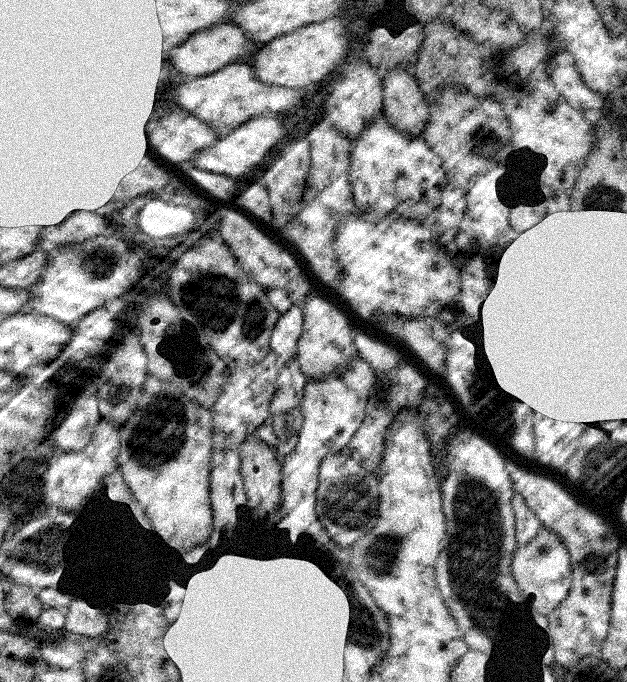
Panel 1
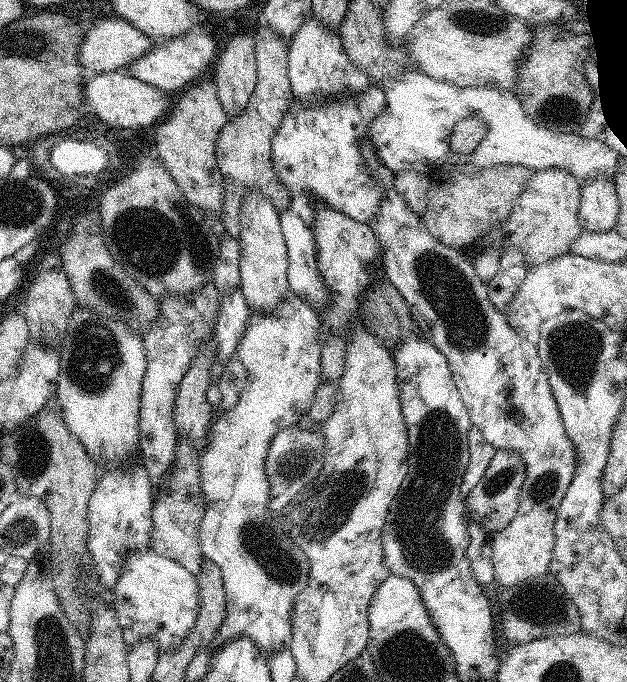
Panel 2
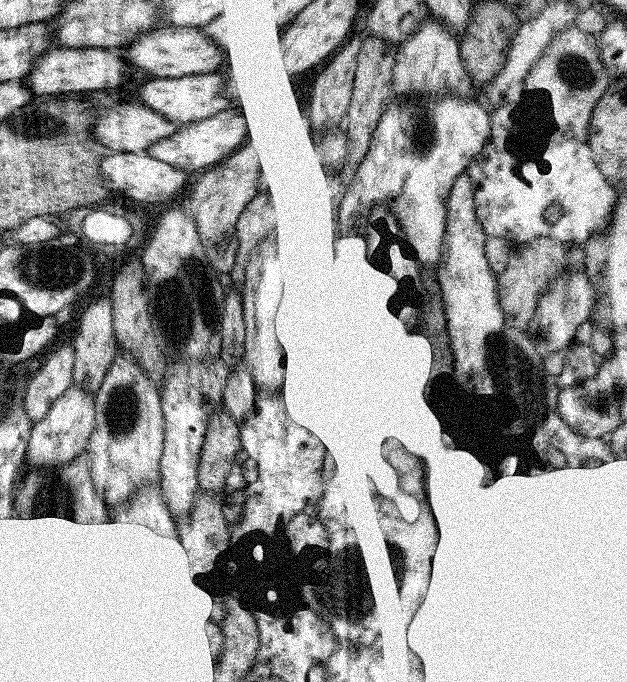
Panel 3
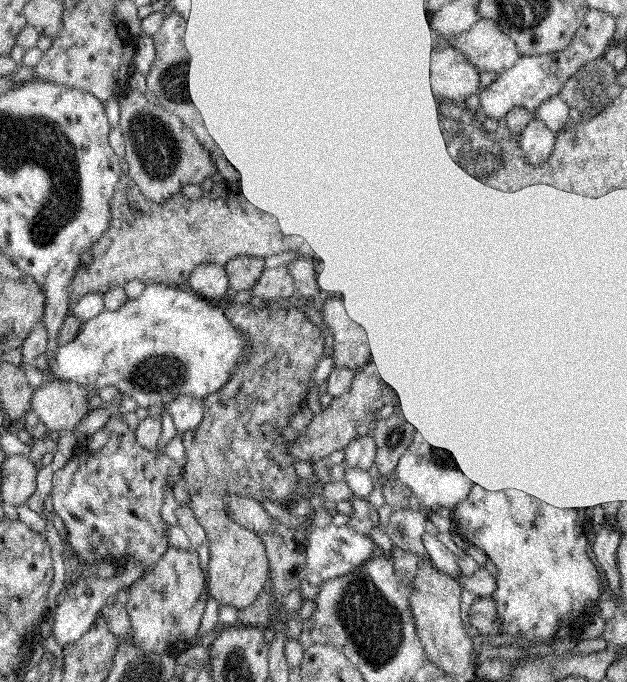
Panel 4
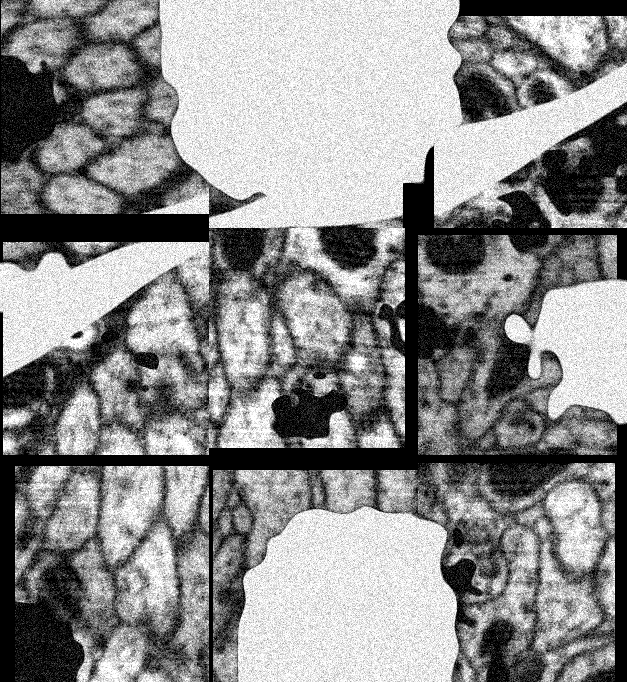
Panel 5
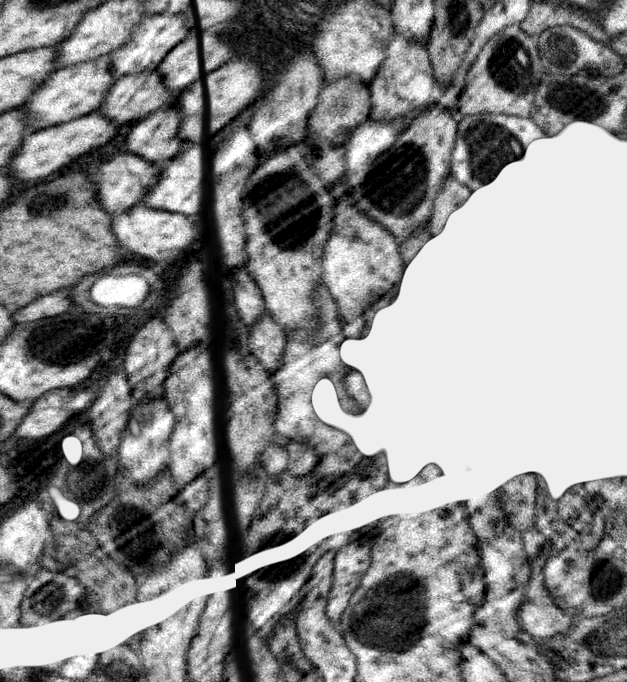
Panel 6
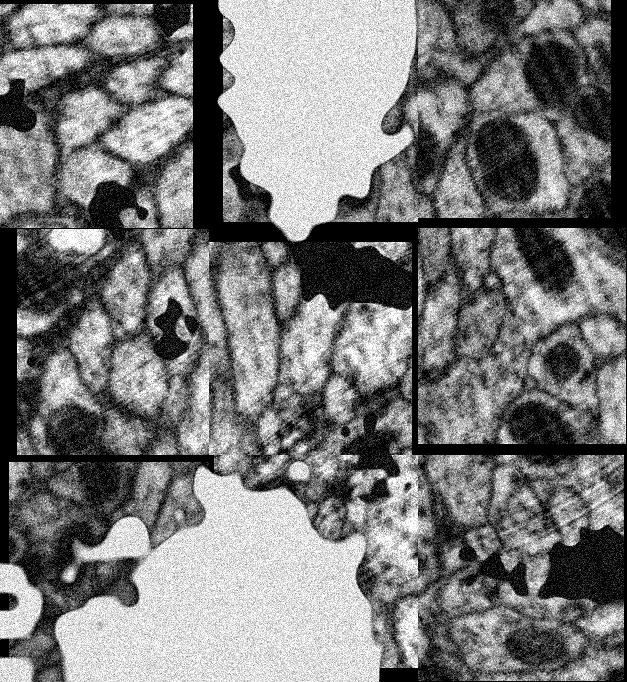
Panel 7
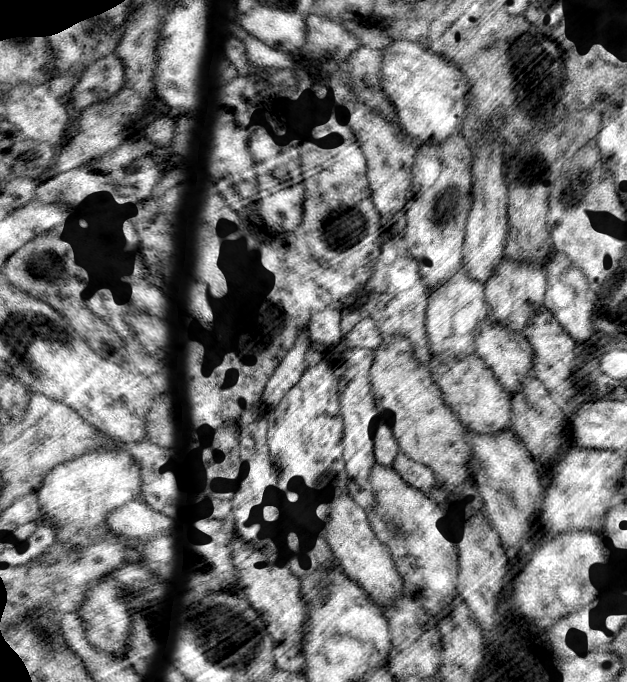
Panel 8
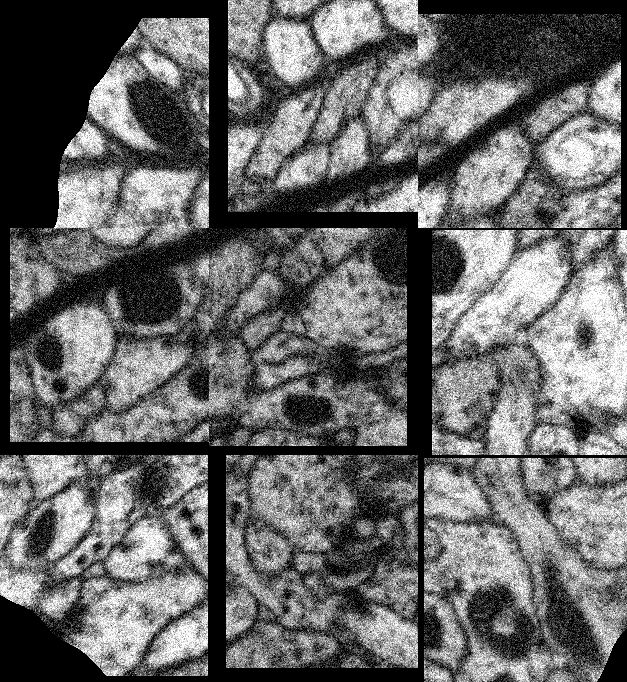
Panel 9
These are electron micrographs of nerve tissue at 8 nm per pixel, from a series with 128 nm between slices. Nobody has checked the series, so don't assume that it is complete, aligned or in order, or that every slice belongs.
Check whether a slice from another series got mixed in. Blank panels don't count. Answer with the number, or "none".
4

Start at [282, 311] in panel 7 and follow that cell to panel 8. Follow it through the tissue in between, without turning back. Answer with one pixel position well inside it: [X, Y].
[387, 449]

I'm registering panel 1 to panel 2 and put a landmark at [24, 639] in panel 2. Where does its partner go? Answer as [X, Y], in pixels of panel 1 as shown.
[83, 681]

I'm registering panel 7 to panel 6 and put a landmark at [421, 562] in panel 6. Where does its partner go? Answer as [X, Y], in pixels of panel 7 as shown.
[385, 523]

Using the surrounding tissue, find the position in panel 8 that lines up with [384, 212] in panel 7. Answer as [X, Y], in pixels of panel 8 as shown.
[351, 513]

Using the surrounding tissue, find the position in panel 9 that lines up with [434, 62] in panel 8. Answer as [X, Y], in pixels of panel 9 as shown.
[47, 373]

